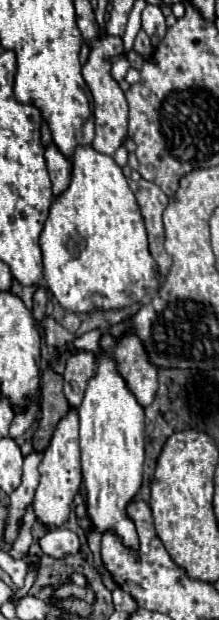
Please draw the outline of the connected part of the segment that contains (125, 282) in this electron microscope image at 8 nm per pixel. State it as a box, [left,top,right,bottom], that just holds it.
[39,145,161,313]

